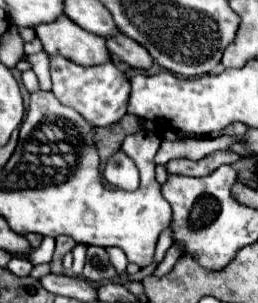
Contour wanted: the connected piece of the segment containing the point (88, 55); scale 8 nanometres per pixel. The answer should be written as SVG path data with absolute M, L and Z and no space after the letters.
M59 16L53 22L39 24L33 30L47 54L55 52L83 66L101 64L109 56L109 50L101 36L85 32L67 16Z

